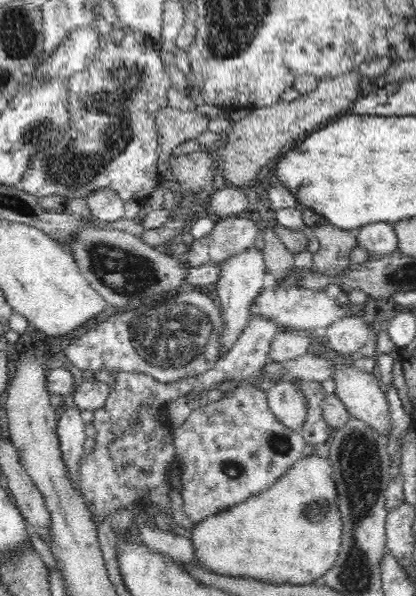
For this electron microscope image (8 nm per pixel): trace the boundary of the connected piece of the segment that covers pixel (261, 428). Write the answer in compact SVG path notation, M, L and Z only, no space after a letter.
M255 384L227 391L221 399L198 407L172 433L176 463L181 464L182 510L195 524L271 488L303 458L307 444L302 433L281 424L269 408L267 392Z

